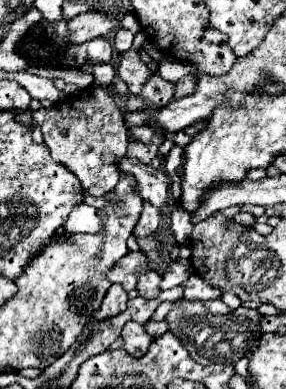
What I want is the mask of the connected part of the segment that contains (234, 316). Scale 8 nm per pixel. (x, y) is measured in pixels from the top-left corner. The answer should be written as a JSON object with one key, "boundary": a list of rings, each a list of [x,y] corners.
{"boundary":[[[182,301],[176,309],[172,309],[166,317],[170,331],[180,337],[194,361],[208,363],[236,363],[240,357],[250,357],[260,343],[260,321],[262,315],[256,309],[230,309],[222,301]]]}

